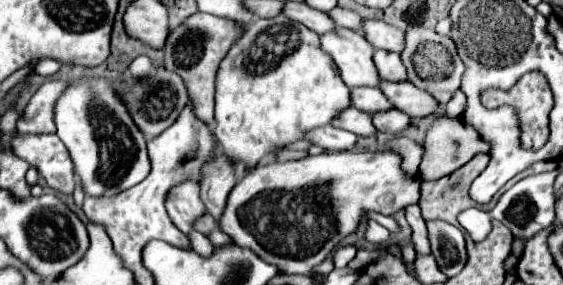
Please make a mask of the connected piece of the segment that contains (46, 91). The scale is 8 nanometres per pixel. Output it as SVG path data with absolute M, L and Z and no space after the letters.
M50 80L30 98L18 122L18 134L54 134L54 102L62 96L68 82Z

